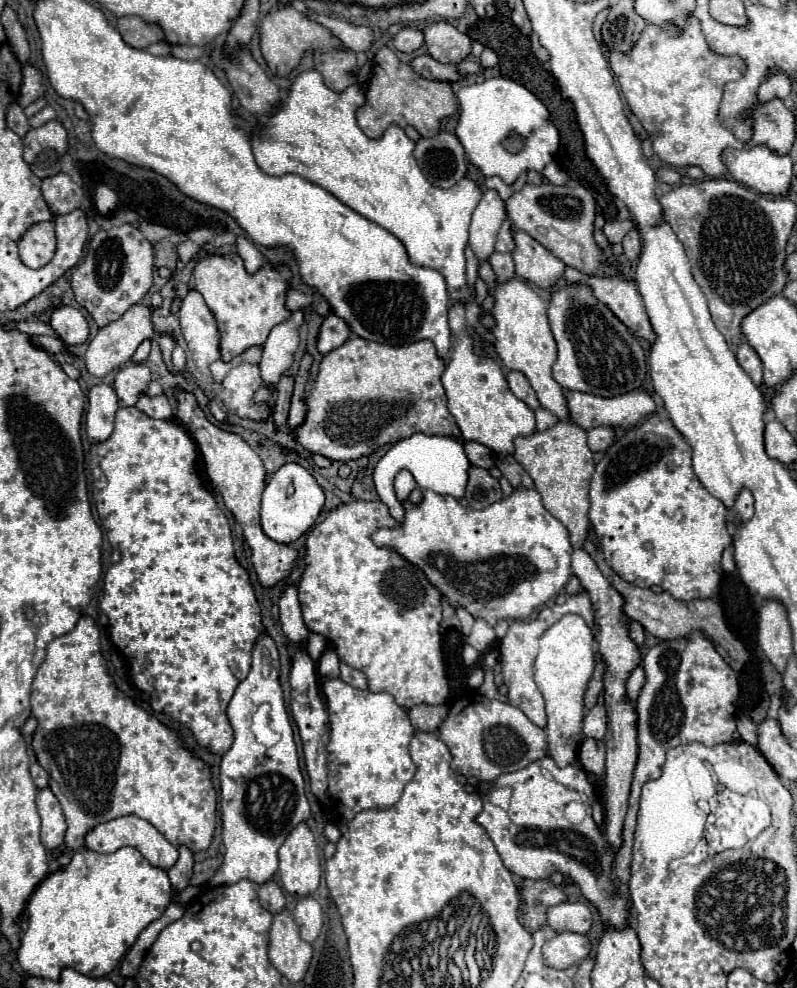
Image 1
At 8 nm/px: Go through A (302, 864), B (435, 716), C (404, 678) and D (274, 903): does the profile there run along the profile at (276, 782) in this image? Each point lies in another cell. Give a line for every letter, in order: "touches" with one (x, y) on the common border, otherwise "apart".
A: touches (283, 843)
B: apart
C: apart
D: touches (266, 880)

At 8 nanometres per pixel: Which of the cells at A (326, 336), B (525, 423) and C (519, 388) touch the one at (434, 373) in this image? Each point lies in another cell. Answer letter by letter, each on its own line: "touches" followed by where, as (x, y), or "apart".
A: touches (338, 346)
B: touches (446, 401)
C: apart

